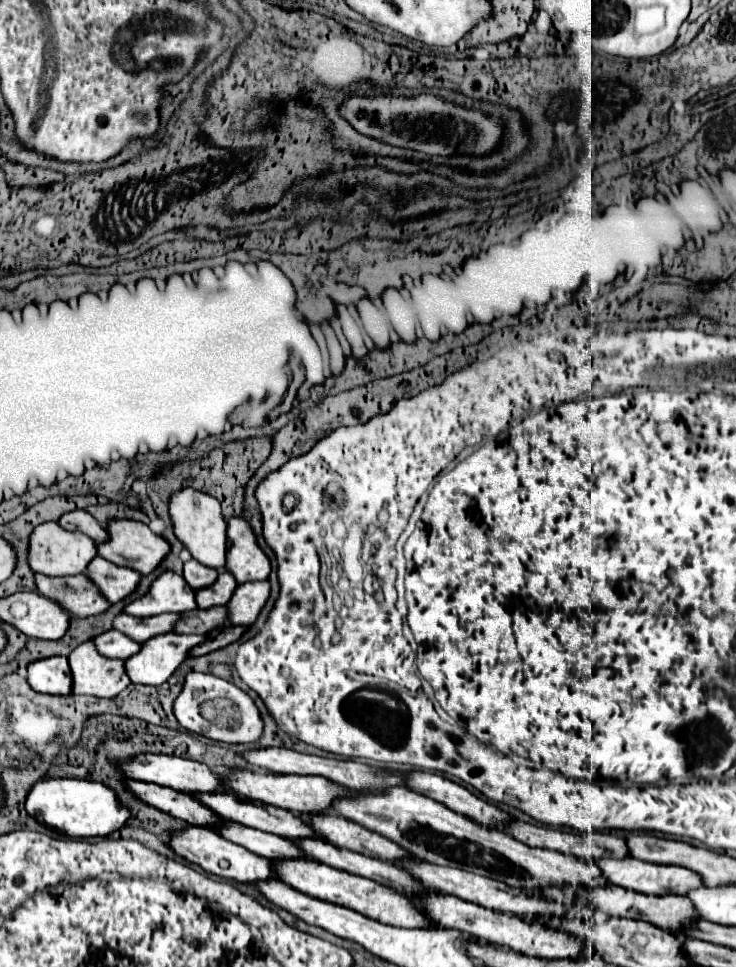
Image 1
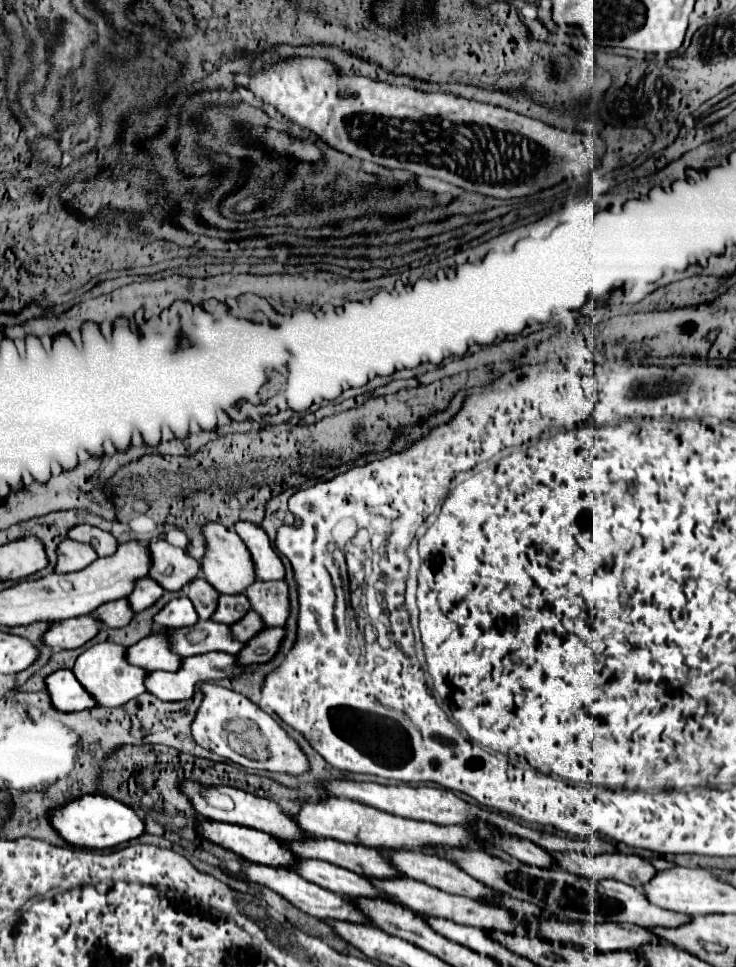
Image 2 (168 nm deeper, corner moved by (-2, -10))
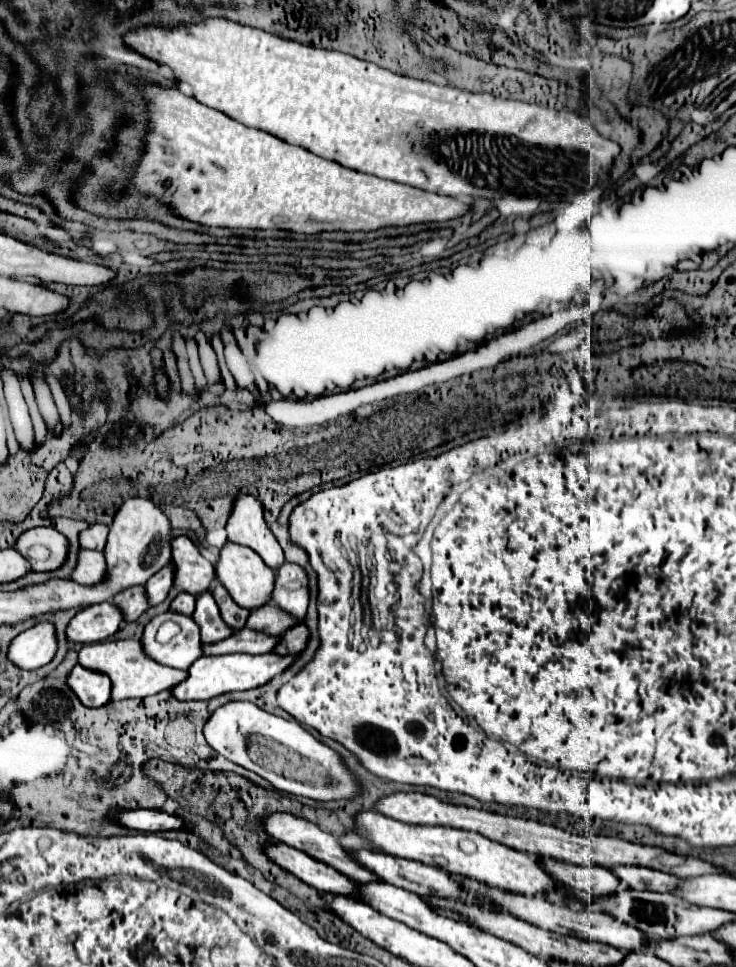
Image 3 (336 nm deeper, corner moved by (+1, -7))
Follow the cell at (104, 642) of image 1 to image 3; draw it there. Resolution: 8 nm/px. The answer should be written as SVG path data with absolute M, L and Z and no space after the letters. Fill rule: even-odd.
M167 611L163 615L153 617L141 637L141 645L145 649L145 655L153 657L161 665L169 665L175 669L189 669L189 665L201 657L201 637L199 637L199 627L191 617ZM165 621L175 621L181 627L181 633L173 637L169 643L157 643L155 635L157 629Z

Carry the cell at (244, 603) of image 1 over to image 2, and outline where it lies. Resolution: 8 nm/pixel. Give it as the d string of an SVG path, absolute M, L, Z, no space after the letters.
M256 580L246 596L252 610L260 612L266 626L284 626L290 616L290 592L286 580Z

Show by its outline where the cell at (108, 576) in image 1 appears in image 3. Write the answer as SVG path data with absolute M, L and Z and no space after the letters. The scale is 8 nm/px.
M169 563L169 565L165 565L159 573L155 573L155 575L145 583L147 601L149 601L151 605L159 605L159 603L167 597L171 585L173 585L173 565Z

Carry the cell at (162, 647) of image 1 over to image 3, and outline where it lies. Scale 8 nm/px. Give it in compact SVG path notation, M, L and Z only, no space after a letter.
M201 655L191 667L189 667L189 677L185 681L181 681L181 685L175 685L171 689L173 697L177 697L179 701L195 701L195 699L211 699L217 697L221 693L227 691L247 691L247 689L255 689L263 683L267 683L269 679L273 679L275 675L279 675L281 671L285 671L291 663L293 663L293 655L289 657L281 657L281 655Z

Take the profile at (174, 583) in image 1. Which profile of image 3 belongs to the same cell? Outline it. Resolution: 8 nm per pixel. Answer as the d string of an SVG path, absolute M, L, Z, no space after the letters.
M179 593L171 603L173 613L181 613L181 615L187 615L187 617L193 615L193 609L195 609L195 597L189 595L189 593Z

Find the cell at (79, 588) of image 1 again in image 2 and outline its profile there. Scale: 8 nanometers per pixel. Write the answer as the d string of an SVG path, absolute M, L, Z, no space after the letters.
M114 600L112 604L104 604L104 608L98 608L92 616L100 618L100 622L108 628L124 628L132 620L134 612L128 600Z

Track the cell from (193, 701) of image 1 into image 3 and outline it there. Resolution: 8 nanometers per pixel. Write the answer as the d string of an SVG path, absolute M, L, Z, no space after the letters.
M231 701L217 707L205 723L203 735L219 755L249 771L255 771L279 791L317 801L351 799L359 791L351 771L343 767L335 751L321 745L297 721L271 715L249 701Z

